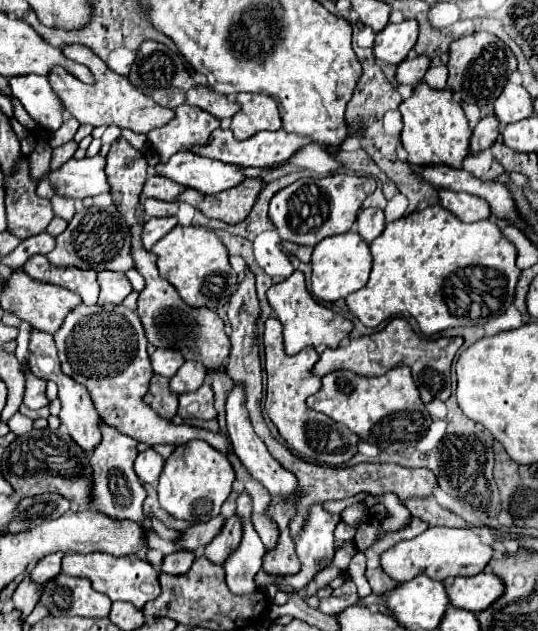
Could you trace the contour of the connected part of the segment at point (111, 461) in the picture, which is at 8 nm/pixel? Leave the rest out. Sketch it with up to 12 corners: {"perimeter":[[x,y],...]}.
{"perimeter":[[101,421],[93,509],[145,527],[135,439]]}

